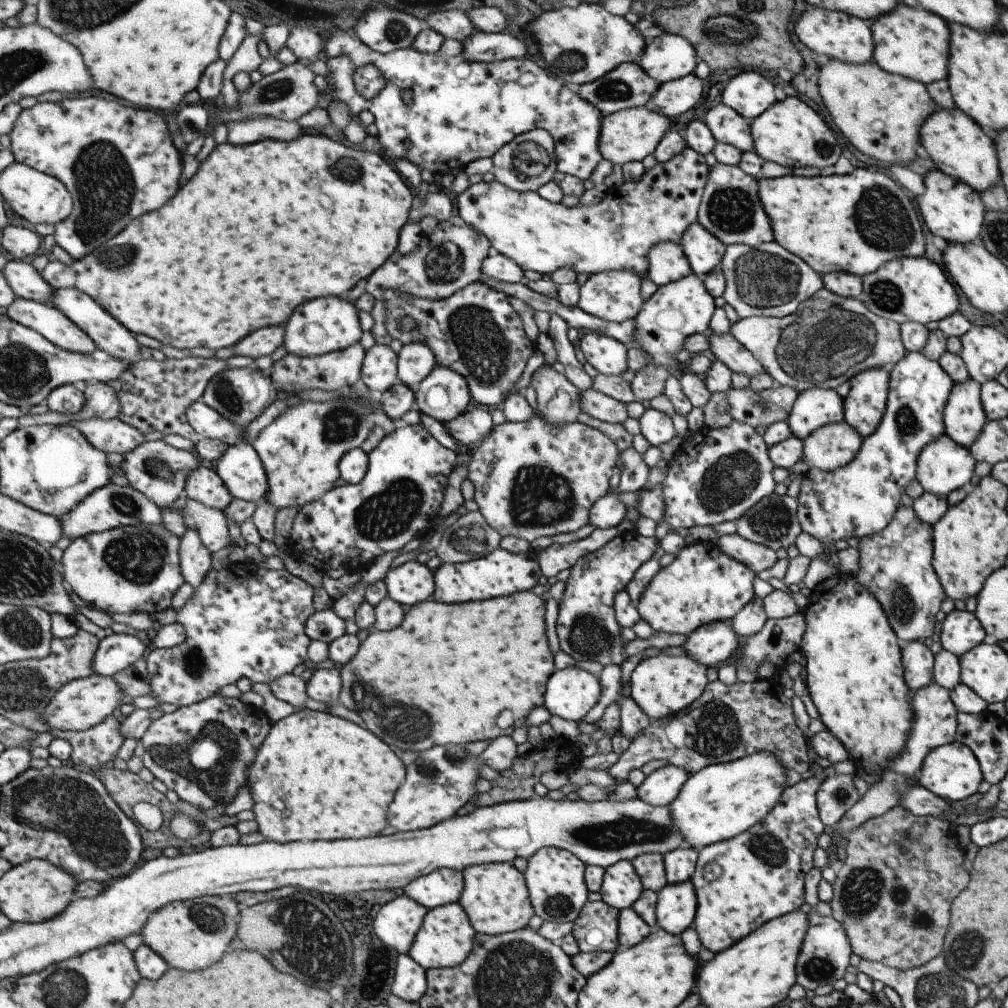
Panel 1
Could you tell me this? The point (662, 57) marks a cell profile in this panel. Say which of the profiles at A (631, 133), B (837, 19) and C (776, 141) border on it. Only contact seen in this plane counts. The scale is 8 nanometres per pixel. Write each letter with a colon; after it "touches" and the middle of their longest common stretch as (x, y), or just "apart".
A: apart
B: apart
C: apart

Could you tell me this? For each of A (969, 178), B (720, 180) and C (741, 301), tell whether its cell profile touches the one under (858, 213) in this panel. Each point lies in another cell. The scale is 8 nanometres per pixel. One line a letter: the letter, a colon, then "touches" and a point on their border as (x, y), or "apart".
A: apart
B: touches (763, 211)
C: touches (797, 257)

